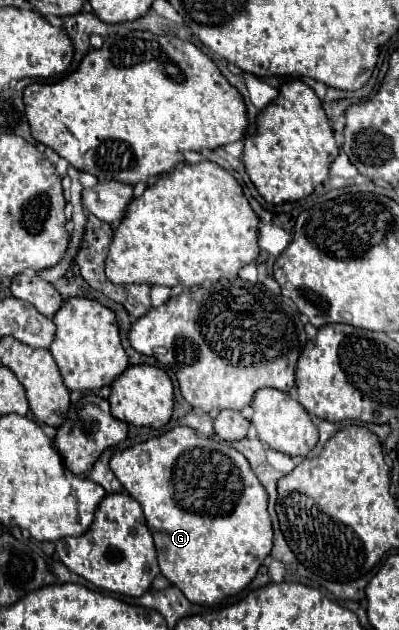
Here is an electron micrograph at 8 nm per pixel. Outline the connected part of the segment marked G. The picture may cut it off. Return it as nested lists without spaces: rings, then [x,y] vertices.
[[[172,427],[170,431],[166,431],[160,437],[154,437],[150,441],[146,441],[146,443],[140,443],[140,445],[134,445],[134,447],[114,453],[114,457],[110,459],[110,469],[114,471],[114,475],[118,477],[118,481],[124,485],[124,489],[142,505],[144,517],[146,517],[148,527],[152,529],[152,535],[154,535],[154,543],[156,543],[156,551],[158,551],[158,563],[160,563],[162,575],[173,586],[180,589],[186,595],[188,601],[198,603],[198,605],[220,605],[224,599],[238,595],[256,577],[256,573],[262,567],[264,559],[270,555],[272,541],[274,541],[274,531],[272,531],[272,521],[270,521],[270,515],[268,515],[268,493],[266,493],[264,485],[260,483],[260,479],[250,469],[248,459],[240,451],[236,451],[234,447],[230,447],[226,441],[200,437],[190,427]]]

